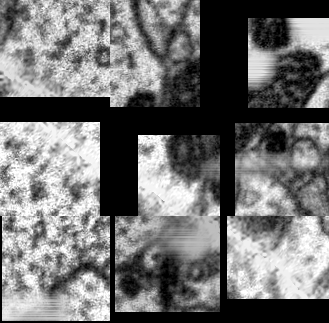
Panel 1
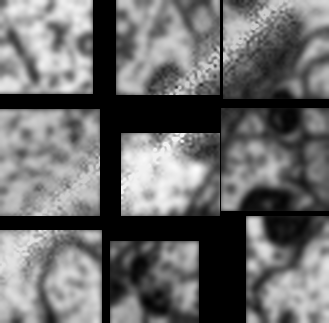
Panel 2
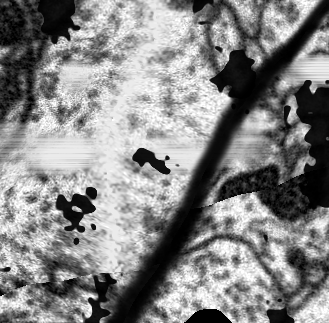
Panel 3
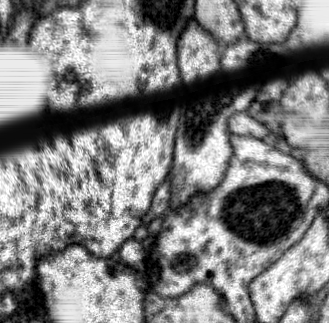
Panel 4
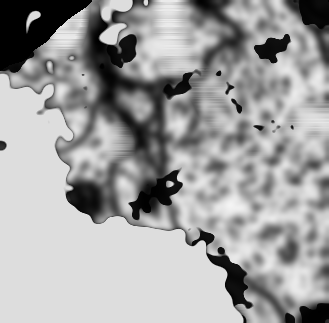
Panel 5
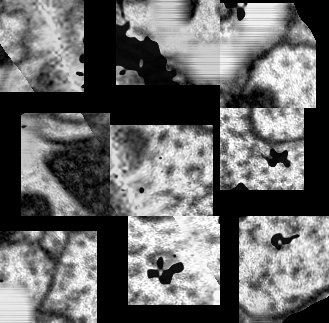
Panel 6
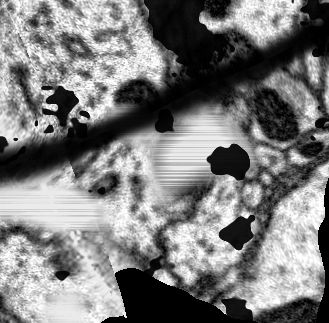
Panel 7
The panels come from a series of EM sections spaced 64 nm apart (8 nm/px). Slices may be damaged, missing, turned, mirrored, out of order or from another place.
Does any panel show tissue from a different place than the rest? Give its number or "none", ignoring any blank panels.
none

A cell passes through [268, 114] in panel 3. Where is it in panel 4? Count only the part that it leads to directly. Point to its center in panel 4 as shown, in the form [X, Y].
[243, 124]

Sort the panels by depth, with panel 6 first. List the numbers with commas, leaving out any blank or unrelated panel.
6, 2, 7, 1, 4, 5, 3

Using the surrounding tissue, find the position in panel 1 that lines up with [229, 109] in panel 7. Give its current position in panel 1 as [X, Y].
[301, 187]

